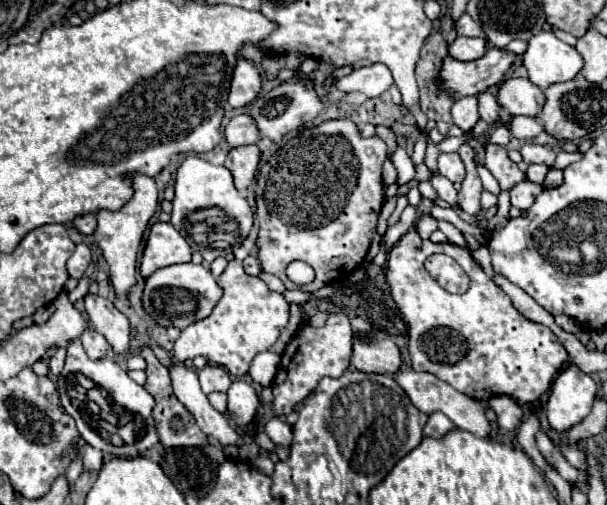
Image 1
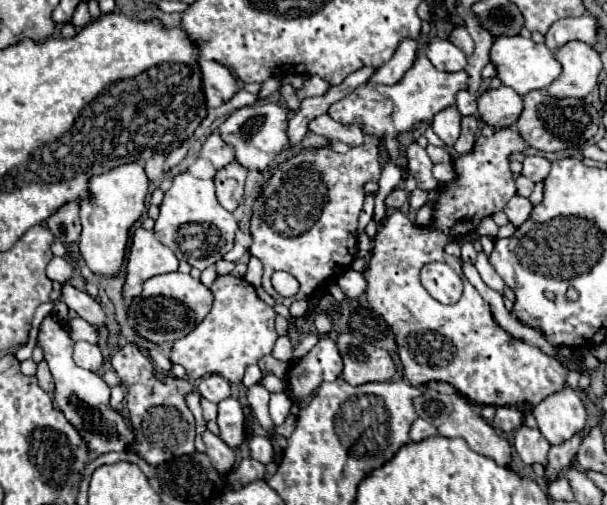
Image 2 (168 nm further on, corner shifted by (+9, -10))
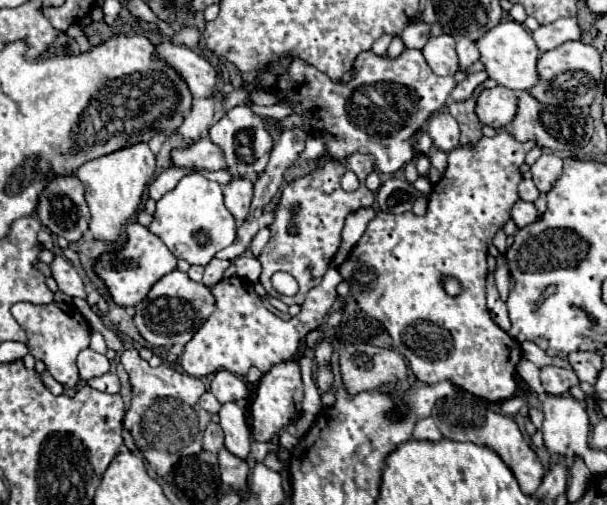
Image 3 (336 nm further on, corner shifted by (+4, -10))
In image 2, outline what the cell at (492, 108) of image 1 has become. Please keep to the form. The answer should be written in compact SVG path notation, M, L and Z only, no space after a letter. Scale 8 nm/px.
M458 91L456 95L456 109L462 113L462 115L476 115L476 97L470 95L468 91Z

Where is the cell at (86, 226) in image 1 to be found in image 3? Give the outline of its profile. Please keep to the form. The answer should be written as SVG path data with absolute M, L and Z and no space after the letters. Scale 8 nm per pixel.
M55 177L39 199L37 217L53 235L65 237L69 243L79 241L89 227L89 211L79 179Z

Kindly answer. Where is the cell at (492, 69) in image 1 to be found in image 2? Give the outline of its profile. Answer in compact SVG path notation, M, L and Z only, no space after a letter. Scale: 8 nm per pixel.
M418 55L398 83L390 87L374 87L374 83L364 83L356 87L352 93L348 93L344 99L332 103L328 115L342 125L358 125L364 135L372 135L382 143L390 159L396 159L400 155L400 149L394 149L396 137L402 131L408 131L414 123L432 121L432 117L438 111L452 107L454 95L460 89L466 89L466 81L468 77L464 71L458 73L436 71L434 65L424 55Z

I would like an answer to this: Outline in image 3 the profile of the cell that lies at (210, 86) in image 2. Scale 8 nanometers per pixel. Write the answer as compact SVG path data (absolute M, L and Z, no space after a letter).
M167 41L167 43L157 45L157 57L171 63L183 75L183 79L187 79L187 85L195 99L205 99L205 97L215 95L215 91L217 91L215 69L211 67L211 63L207 59L199 57L189 47L171 45Z

